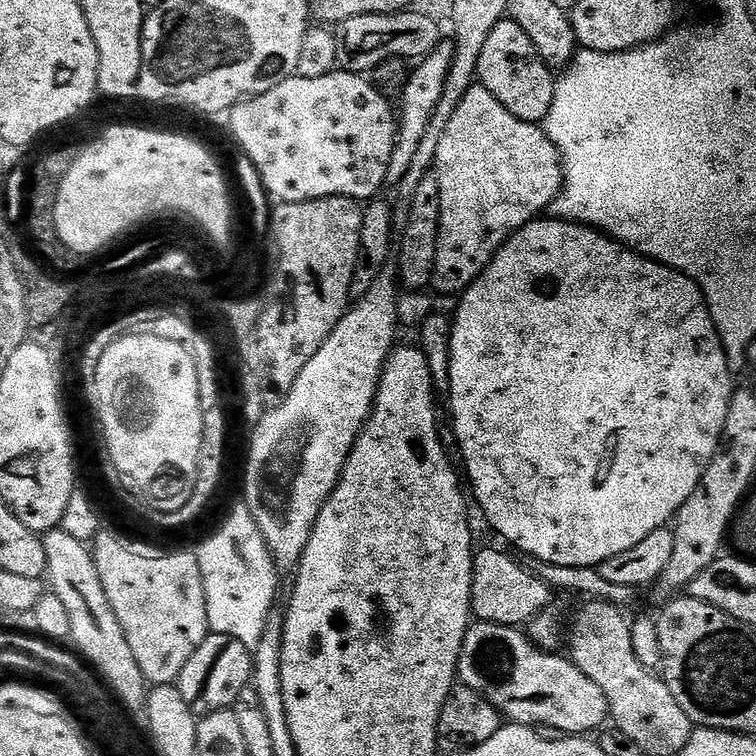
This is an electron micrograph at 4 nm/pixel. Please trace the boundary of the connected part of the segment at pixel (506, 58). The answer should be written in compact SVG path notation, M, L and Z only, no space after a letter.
M503 18L490 31L481 57L478 58L476 75L483 88L490 90L490 94L494 94L494 98L498 98L498 102L502 102L502 106L506 106L506 110L514 114L514 118L522 118L531 124L540 124L548 116L550 106L554 102L557 77L553 69L544 63L534 42L526 38L526 30L522 30L522 26L518 26L511 18Z

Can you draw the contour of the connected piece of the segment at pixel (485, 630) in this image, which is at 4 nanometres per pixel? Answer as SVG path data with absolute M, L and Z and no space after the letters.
M476 622L471 625L464 639L462 646L462 654L460 655L460 670L458 673L458 680L461 685L470 690L474 690L480 696L486 698L486 702L490 702L490 706L498 709L501 717L507 718L514 724L526 724L529 726L541 726L545 724L548 728L553 728L553 733L556 734L592 734L592 731L599 726L603 720L609 719L608 703L602 694L602 690L598 686L594 686L594 682L590 682L590 678L586 678L586 674L582 674L582 670L578 670L578 666L573 664L567 655L558 656L559 654L549 654L541 648L537 648L527 631L521 630L519 627L511 624L486 624L483 622Z

